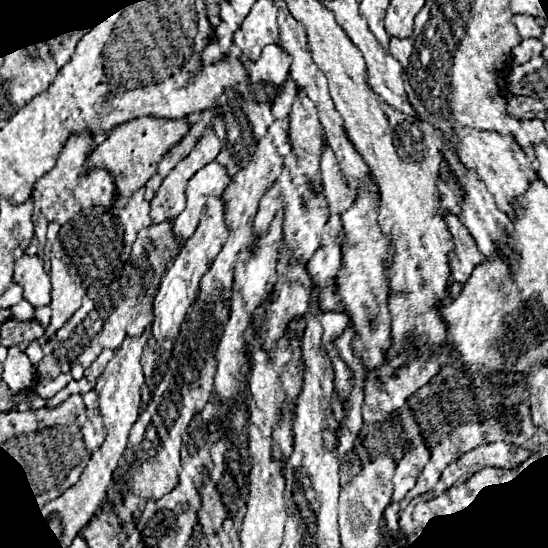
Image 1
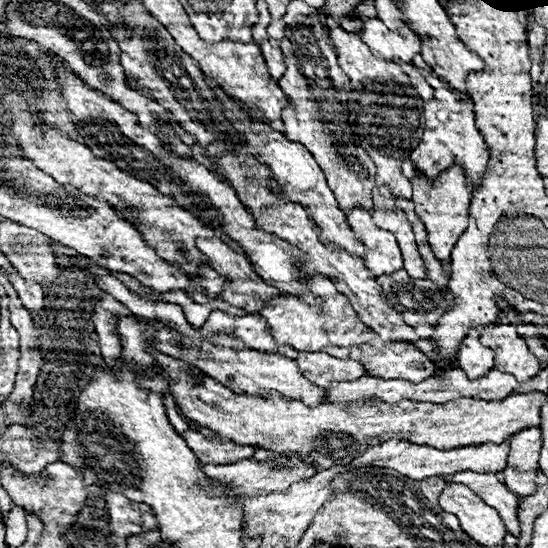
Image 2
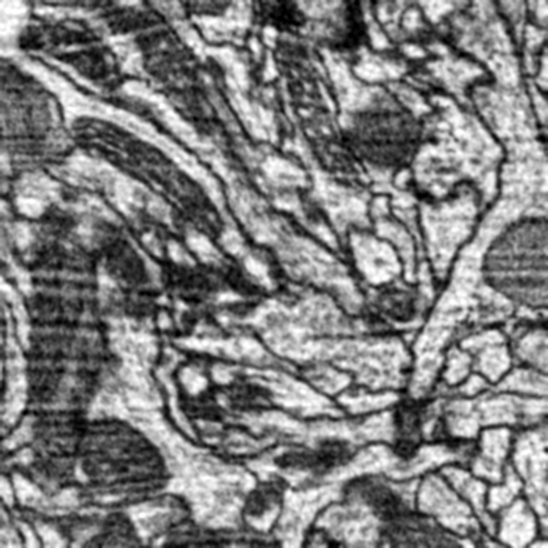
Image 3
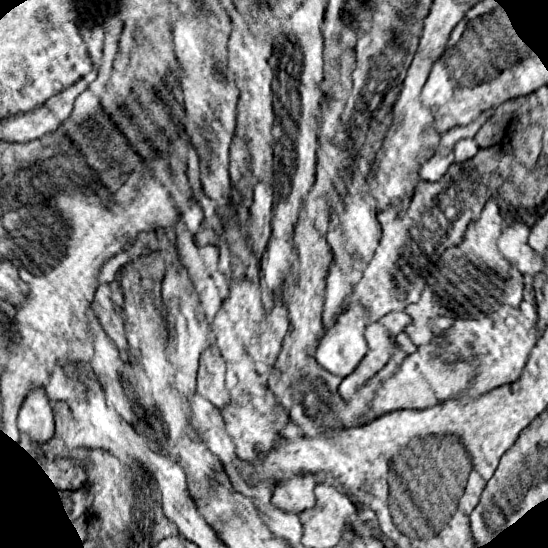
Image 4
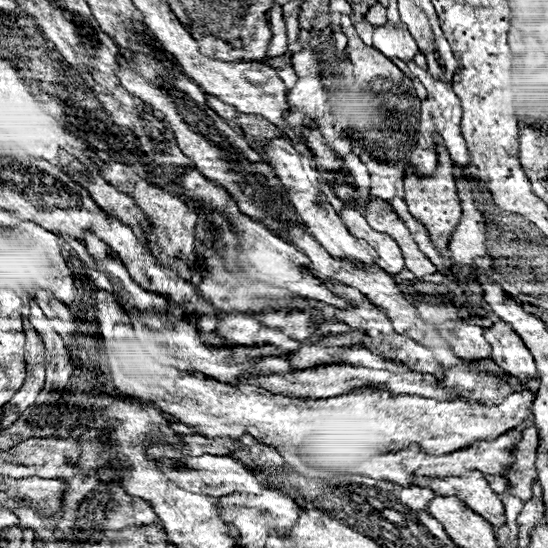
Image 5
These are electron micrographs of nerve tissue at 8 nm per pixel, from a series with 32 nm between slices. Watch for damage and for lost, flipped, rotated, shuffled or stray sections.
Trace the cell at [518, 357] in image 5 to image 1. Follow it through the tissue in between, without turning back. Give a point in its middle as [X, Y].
[260, 26]

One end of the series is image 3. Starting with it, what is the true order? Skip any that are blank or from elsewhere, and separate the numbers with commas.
3, 4, 2, 1, 5

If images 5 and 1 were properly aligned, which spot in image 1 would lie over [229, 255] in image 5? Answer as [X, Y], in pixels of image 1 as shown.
[267, 304]

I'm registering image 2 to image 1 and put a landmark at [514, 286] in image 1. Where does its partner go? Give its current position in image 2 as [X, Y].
[156, 472]

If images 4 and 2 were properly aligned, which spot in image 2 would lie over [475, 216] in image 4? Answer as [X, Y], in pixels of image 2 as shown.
[335, 53]

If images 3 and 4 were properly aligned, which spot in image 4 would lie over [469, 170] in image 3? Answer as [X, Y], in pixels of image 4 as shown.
[483, 363]

